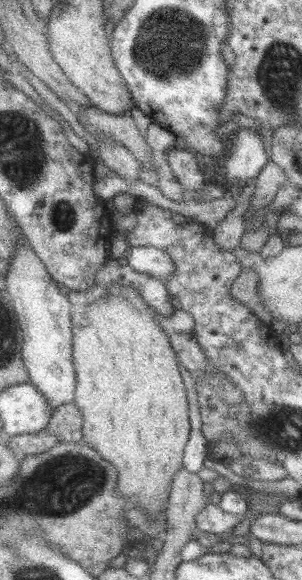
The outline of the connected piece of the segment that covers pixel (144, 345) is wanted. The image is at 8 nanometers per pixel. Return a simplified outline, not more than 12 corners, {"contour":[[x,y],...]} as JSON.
{"contour":[[138,289],[75,314],[82,441],[160,517],[193,432]]}

